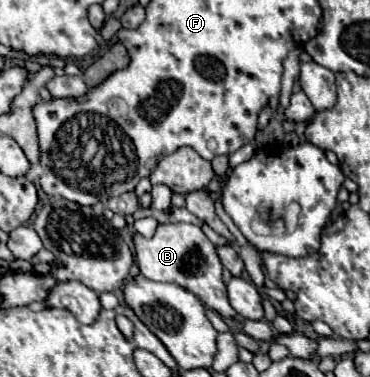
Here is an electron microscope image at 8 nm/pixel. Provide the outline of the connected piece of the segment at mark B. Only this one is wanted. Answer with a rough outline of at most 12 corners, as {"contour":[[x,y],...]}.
{"contour":[[191,223],[135,233],[141,275],[233,317],[215,245]]}

